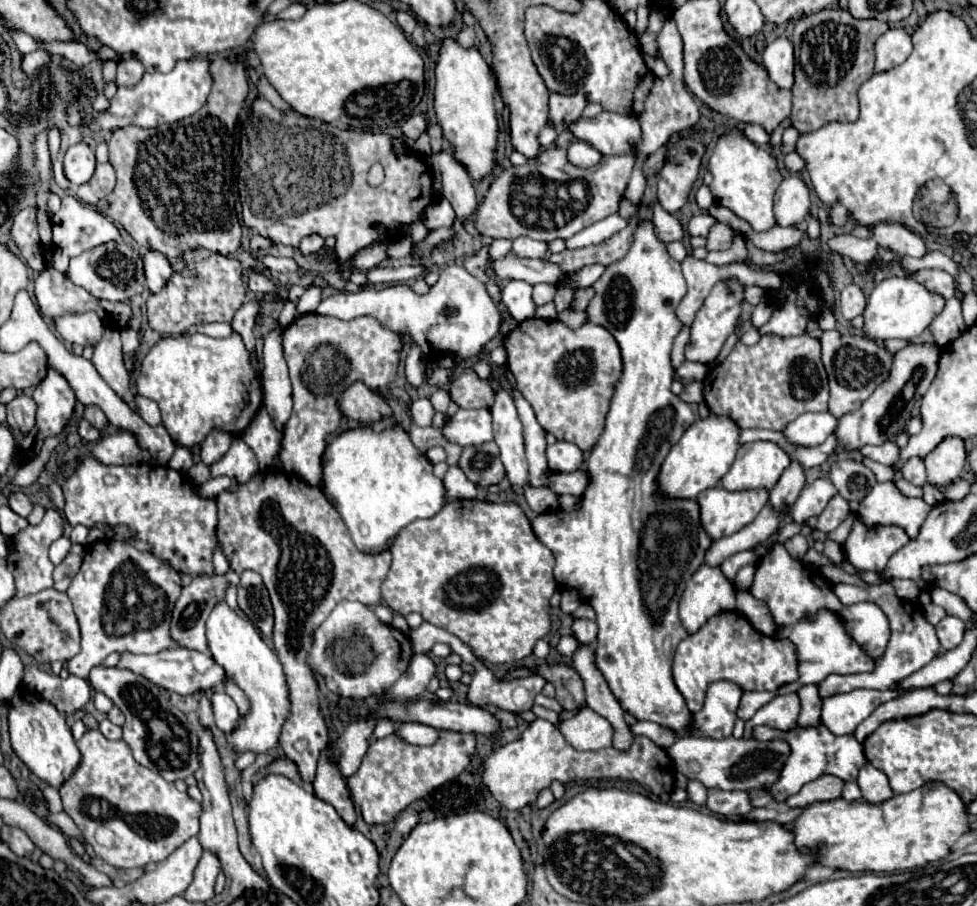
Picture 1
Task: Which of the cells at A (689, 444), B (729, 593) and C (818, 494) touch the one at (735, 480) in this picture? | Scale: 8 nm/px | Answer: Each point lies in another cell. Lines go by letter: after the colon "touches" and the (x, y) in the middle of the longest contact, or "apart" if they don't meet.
A: touches (731, 464)
B: apart
C: apart

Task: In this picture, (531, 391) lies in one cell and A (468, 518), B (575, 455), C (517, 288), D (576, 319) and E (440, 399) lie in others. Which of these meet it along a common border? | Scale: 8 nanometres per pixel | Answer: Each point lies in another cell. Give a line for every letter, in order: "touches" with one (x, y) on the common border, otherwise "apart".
A: apart
B: touches (573, 444)
C: touches (526, 318)
D: touches (568, 326)
E: apart

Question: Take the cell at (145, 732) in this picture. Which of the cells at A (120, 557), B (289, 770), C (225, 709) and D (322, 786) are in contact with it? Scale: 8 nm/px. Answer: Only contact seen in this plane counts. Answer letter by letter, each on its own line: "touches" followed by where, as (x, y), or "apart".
A: touches (93, 667)
B: apart
C: apart
D: apart

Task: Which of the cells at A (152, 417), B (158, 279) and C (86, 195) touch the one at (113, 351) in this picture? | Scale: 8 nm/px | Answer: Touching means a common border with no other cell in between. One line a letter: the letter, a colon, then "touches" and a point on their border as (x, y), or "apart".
A: touches (135, 402)
B: apart
C: apart

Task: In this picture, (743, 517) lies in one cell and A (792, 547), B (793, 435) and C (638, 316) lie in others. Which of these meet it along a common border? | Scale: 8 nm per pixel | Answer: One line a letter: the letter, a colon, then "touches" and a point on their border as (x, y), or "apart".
A: apart
B: apart
C: touches (701, 523)

